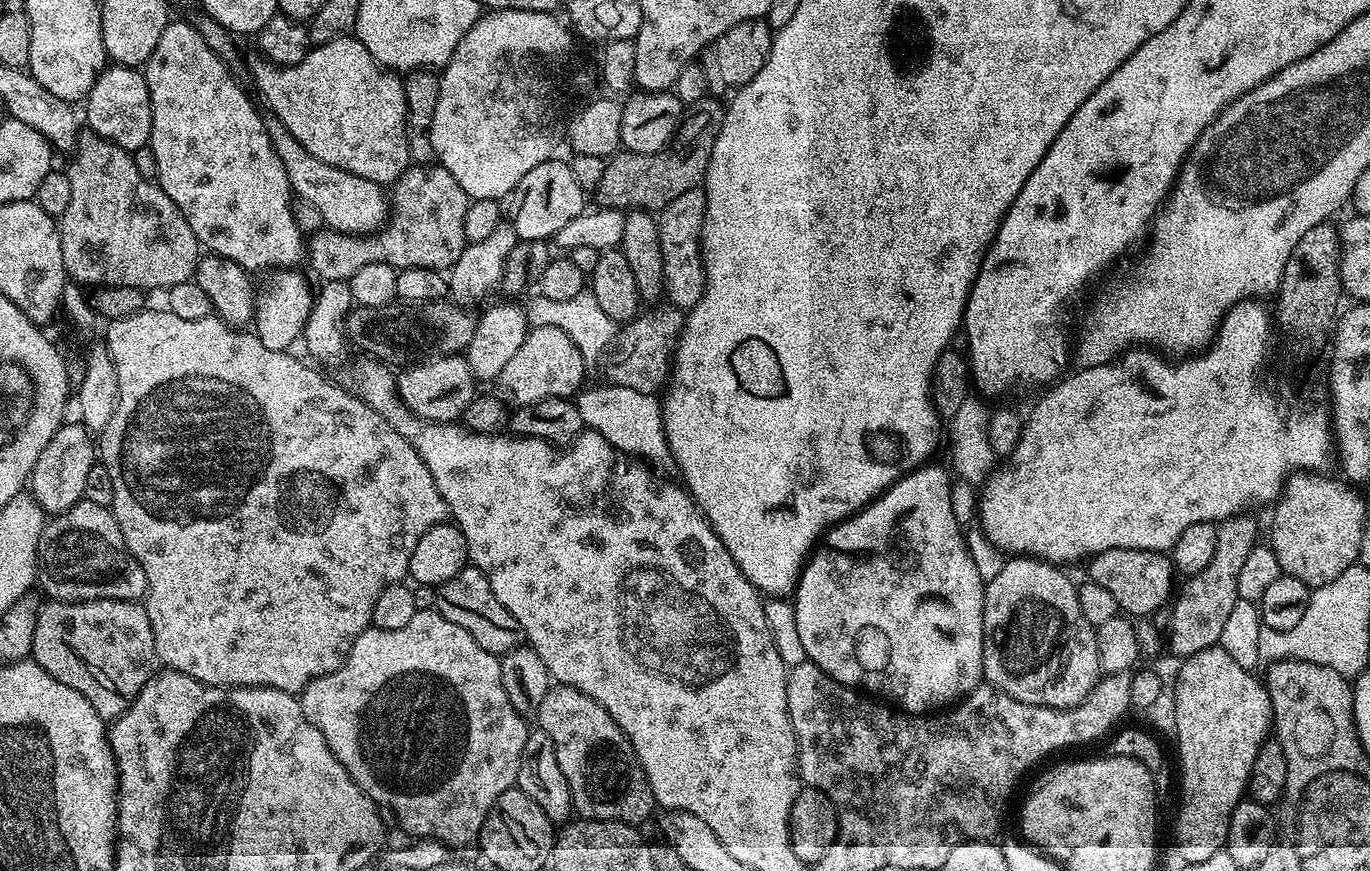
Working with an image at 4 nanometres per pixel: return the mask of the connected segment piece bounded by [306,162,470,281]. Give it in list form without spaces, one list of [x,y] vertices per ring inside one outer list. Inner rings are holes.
[[[433,162],[427,166],[409,166],[391,185],[388,223],[370,236],[352,236],[348,232],[321,230],[311,233],[306,244],[306,260],[321,281],[346,280],[370,262],[382,262],[395,268],[435,268],[447,270],[468,244],[466,210],[468,195],[454,182],[454,174]]]

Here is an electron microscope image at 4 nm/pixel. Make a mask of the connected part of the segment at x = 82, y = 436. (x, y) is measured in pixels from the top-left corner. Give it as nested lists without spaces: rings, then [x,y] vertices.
[[[66,422],[54,432],[50,442],[38,456],[29,479],[30,495],[41,509],[49,515],[60,515],[70,506],[83,499],[86,477],[96,463],[96,446],[88,428],[80,422]]]

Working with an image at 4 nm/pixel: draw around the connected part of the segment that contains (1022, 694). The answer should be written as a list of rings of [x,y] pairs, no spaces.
[[[1013,555],[1005,559],[1002,570],[984,586],[984,680],[993,688],[1001,688],[1018,702],[1026,702],[1034,706],[1047,708],[1076,708],[1092,693],[1096,681],[1101,679],[1100,659],[1096,645],[1096,628],[1086,618],[1082,618],[1082,606],[1078,606],[1077,585],[1067,576],[1063,567],[1050,564],[1046,560],[1038,560],[1034,556]]]

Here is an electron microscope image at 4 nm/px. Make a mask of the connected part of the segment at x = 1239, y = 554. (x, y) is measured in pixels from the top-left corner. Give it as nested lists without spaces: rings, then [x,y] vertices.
[[[1237,514],[1218,524],[1218,550],[1214,550],[1214,558],[1210,558],[1206,570],[1198,570],[1198,574],[1187,577],[1183,581],[1184,589],[1179,589],[1172,609],[1172,623],[1166,640],[1172,643],[1172,652],[1179,658],[1187,658],[1198,654],[1198,650],[1215,648],[1222,638],[1222,630],[1229,621],[1231,611],[1237,600],[1238,574],[1242,565],[1250,555],[1250,550],[1258,543],[1256,524],[1251,515]]]

